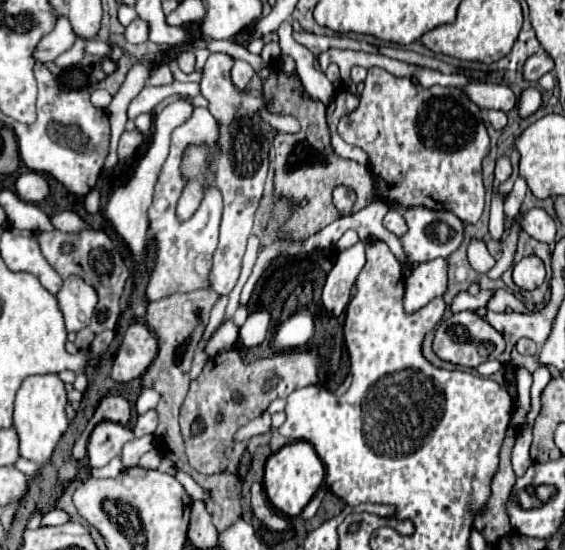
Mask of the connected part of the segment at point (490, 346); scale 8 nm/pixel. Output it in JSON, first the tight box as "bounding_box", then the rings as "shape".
{"bounding_box":[434,311,504,367],"shape":[[[462,311],[452,315],[450,319],[442,321],[442,325],[436,329],[434,337],[434,353],[452,365],[460,367],[478,367],[480,363],[486,363],[490,359],[498,359],[504,353],[504,337],[482,317],[478,317],[474,311]]]}

